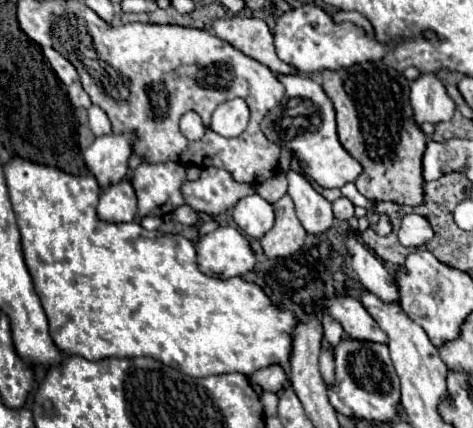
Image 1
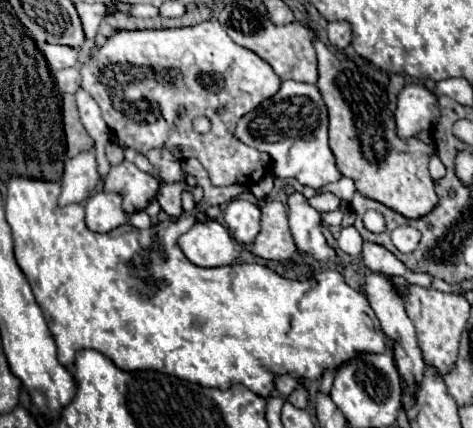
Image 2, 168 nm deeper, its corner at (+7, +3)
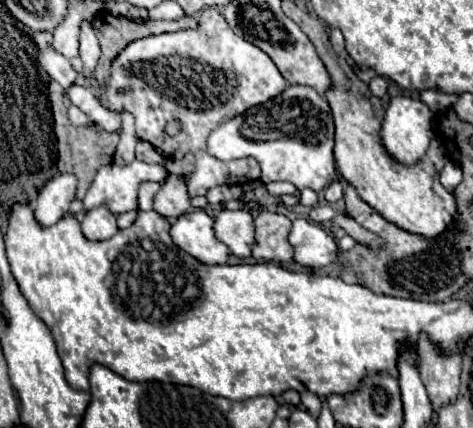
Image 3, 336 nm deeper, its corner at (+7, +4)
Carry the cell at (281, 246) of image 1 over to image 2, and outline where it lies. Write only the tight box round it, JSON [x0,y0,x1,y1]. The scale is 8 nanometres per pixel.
[252,201,296,261]

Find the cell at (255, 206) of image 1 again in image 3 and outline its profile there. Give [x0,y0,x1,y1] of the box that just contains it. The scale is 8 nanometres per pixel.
[214,208,254,258]

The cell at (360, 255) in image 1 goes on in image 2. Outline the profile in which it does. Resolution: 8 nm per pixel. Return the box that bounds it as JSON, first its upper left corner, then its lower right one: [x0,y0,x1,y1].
[364,273,424,391]

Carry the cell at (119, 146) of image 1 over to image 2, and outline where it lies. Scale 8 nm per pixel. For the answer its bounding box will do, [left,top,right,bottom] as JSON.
[60,149,100,205]

